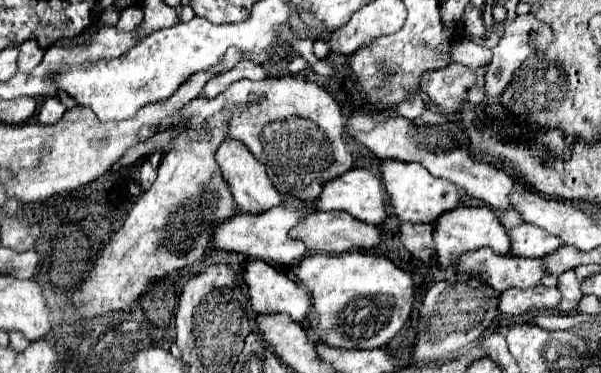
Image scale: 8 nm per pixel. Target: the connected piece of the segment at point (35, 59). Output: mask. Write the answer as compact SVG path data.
M22 44L20 54L18 54L18 72L32 72L40 62L42 62L44 50L38 44Z

